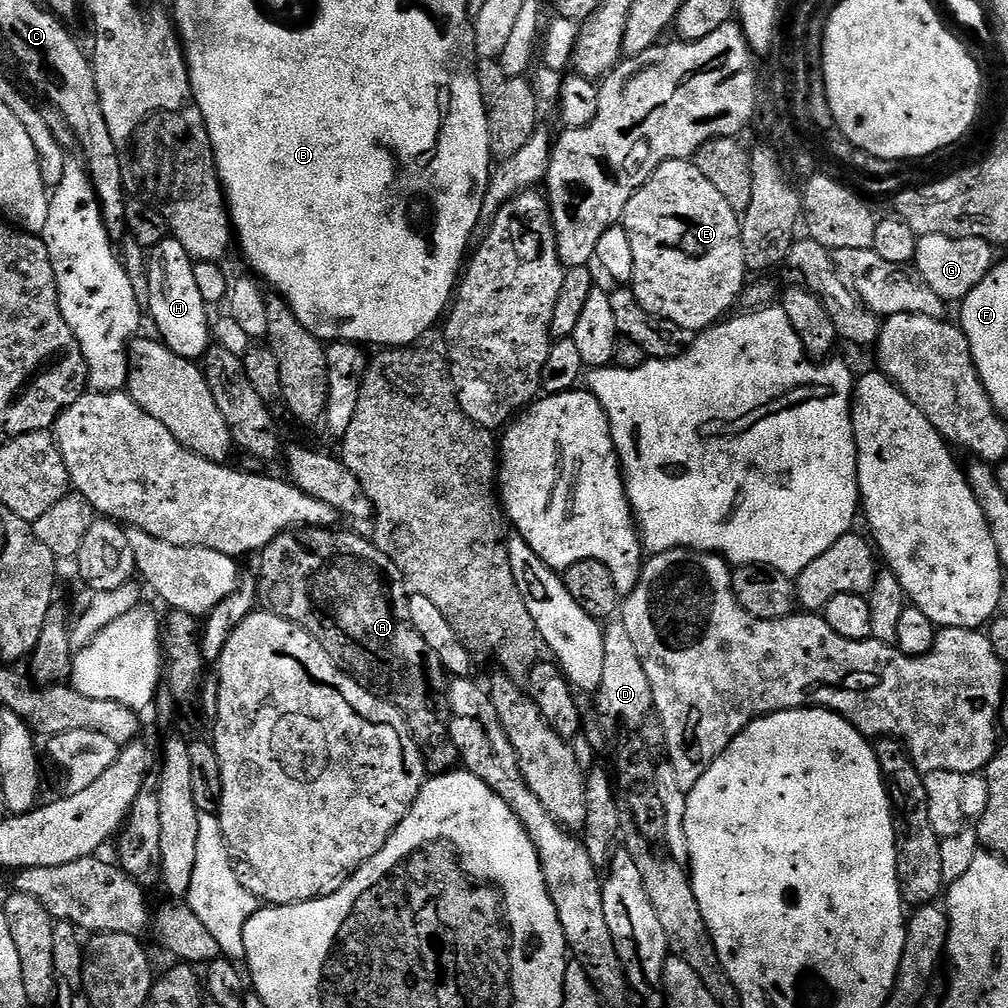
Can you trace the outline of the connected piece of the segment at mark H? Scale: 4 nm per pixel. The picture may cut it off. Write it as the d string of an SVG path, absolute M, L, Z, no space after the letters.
M171 238L164 240L157 246L151 249L148 260L148 300L146 296L146 308L152 311L152 320L156 323L156 328L159 339L169 348L174 354L178 354L182 358L193 362L199 361L204 353L210 347L210 320L206 311L206 305L200 287L196 281L196 269L193 261L186 254L186 250L182 250L182 242Z

